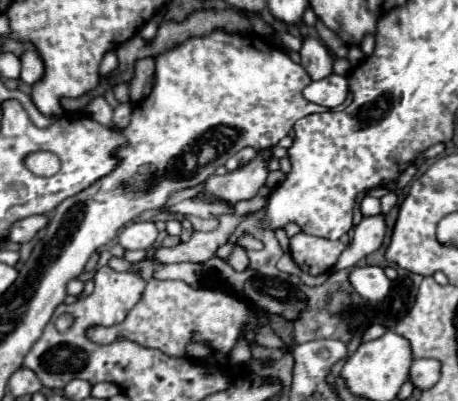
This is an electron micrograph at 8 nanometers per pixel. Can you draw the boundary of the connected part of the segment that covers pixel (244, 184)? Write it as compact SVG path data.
M261 151L253 161L249 161L245 167L231 171L227 175L211 175L205 181L203 191L209 195L215 195L231 205L239 201L247 201L257 195L257 191L265 185L267 179L267 163L269 153Z

